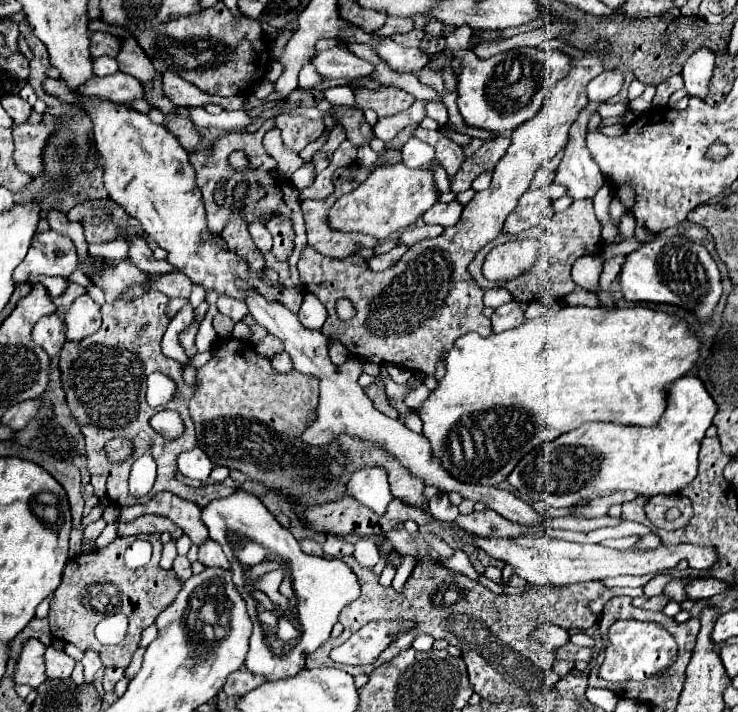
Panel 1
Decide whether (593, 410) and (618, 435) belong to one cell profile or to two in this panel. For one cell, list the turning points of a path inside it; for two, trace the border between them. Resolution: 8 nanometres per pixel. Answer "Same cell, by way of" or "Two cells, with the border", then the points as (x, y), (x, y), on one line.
Two cells, with the border (562, 434), (569, 433), (571, 430), (577, 429), (587, 422), (610, 422), (622, 424), (623, 426), (640, 427), (657, 425)

